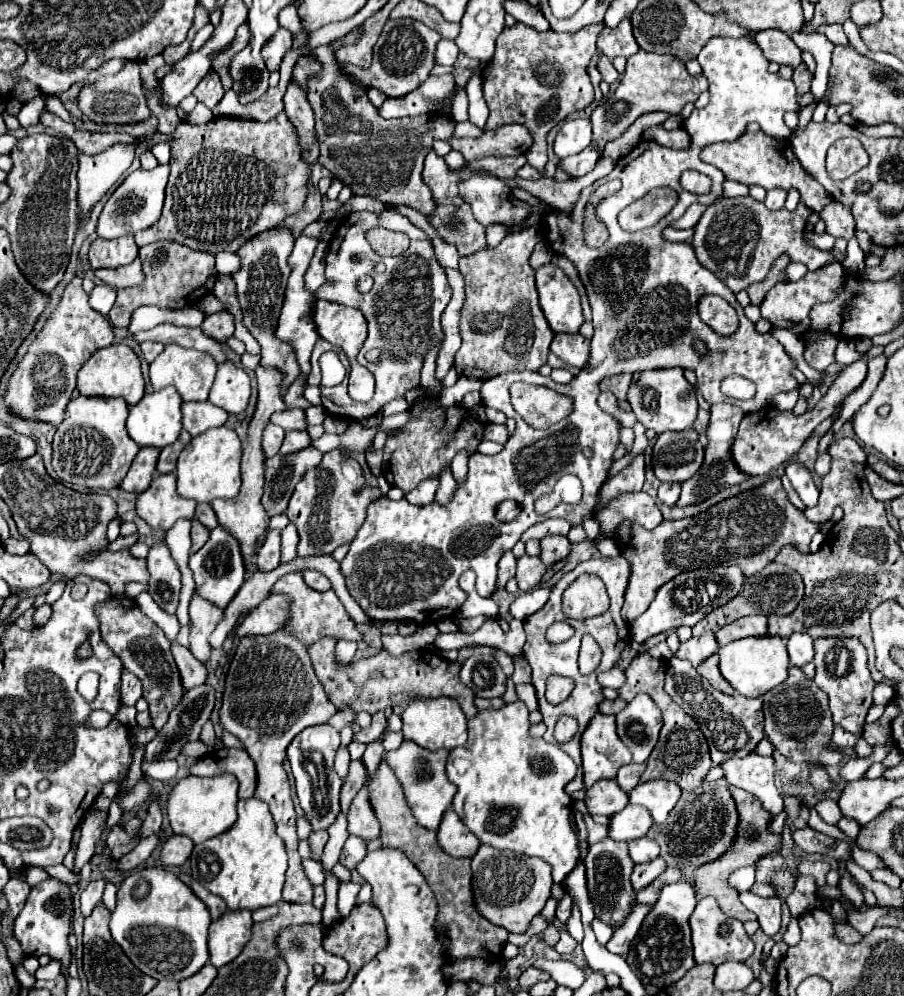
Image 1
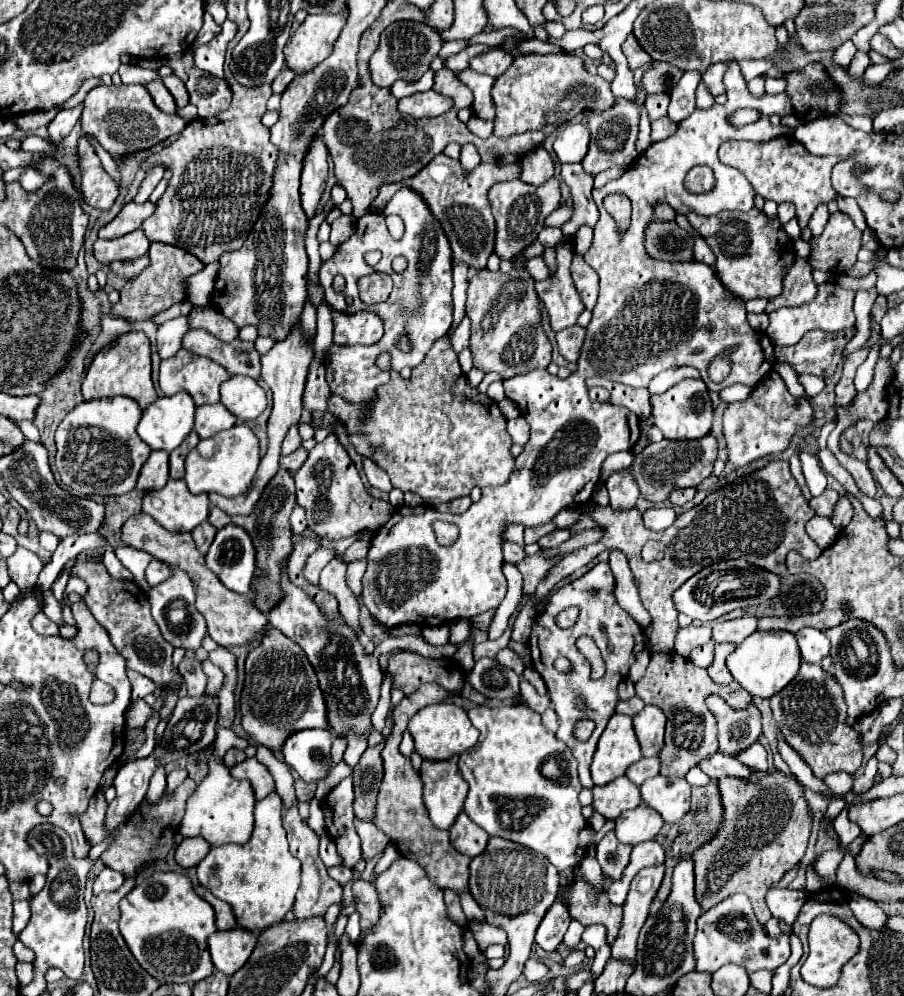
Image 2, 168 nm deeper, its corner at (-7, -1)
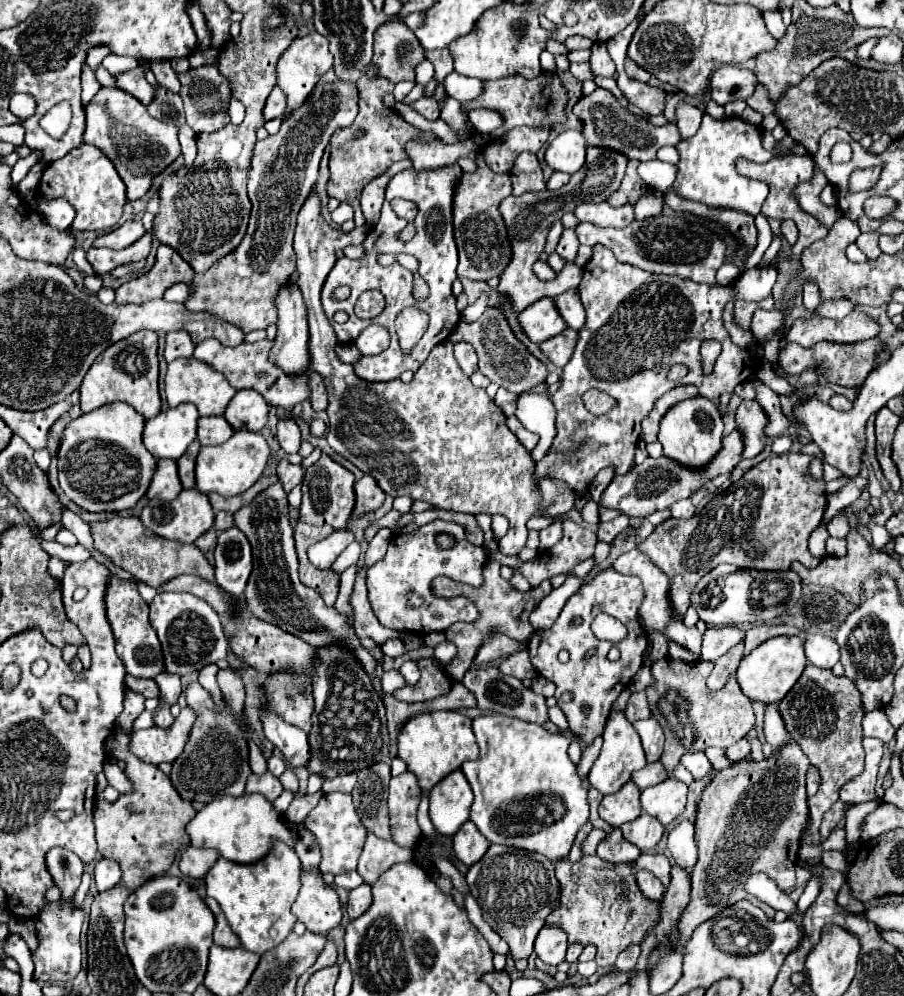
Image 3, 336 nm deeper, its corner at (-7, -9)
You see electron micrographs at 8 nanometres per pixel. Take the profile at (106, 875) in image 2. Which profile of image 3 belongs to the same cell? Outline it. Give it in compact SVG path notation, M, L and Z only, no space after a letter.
M102 859L96 869L94 869L94 881L96 881L96 887L98 891L108 891L112 889L114 885L118 885L120 881L120 867L116 861L110 861L110 859Z

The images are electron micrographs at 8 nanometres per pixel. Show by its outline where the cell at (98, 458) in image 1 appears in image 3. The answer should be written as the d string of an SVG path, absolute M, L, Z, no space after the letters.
M108 403L70 421L62 433L58 449L58 481L66 497L86 511L122 511L134 507L138 499L146 493L156 469L156 459L142 445L142 431L144 417L128 403Z

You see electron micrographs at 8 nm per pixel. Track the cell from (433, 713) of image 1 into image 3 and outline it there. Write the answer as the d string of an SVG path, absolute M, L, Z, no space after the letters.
M458 711L422 713L402 727L402 733L398 735L398 757L408 763L408 771L414 773L418 777L420 787L428 791L448 773L458 769L464 761L478 757L472 721Z

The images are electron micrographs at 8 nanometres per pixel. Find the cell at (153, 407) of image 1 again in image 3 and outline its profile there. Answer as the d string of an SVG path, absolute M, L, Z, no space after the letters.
M180 403L148 419L142 441L156 459L178 459L196 439L196 421L196 407L192 403Z

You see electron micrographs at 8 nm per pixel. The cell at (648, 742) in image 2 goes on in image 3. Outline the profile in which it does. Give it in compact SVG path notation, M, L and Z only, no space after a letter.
M650 717L646 721L636 721L634 729L638 731L638 735L642 739L646 761L648 763L658 761L662 755L662 745L664 745L664 733L662 733L662 727L658 725L658 721L654 721L654 717Z

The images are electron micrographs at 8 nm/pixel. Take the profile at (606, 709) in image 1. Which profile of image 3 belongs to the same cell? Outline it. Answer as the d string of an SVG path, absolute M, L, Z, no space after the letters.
M644 691L632 693L632 697L630 697L630 701L628 701L628 707L626 707L624 715L626 715L626 719L628 719L630 723L652 717L652 713L650 713L650 709L648 709L648 701L646 701L646 693L644 693Z

